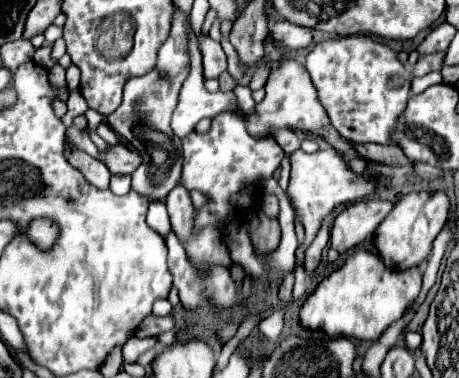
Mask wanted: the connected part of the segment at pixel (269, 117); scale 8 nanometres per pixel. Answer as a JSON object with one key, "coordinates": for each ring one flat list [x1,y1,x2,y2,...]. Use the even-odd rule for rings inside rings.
{"coordinates":[[285,60,279,64,279,68,269,74,267,78,267,86,265,86,267,94,265,94,265,100,261,104,257,104,255,108,255,114,247,116,247,130,255,136,267,136,271,128,297,128,297,130,303,130,303,132,313,132,313,134,319,134,323,136,335,150,343,152,345,158,349,160,351,168,355,172,361,172,365,174,367,172,367,166,365,166,365,160,361,160,355,150,351,146,347,146,339,132,335,132,335,128,331,126,319,98,317,98,317,90,309,78,309,72,305,70,303,64,295,62,295,60]]}

